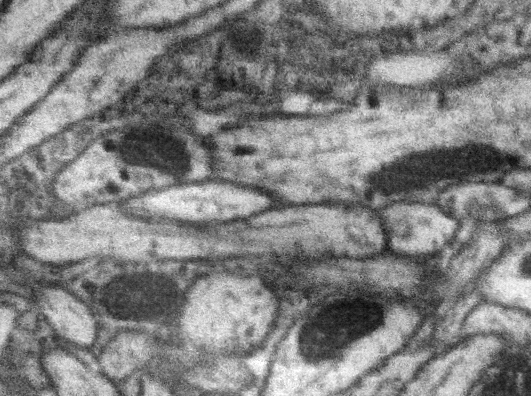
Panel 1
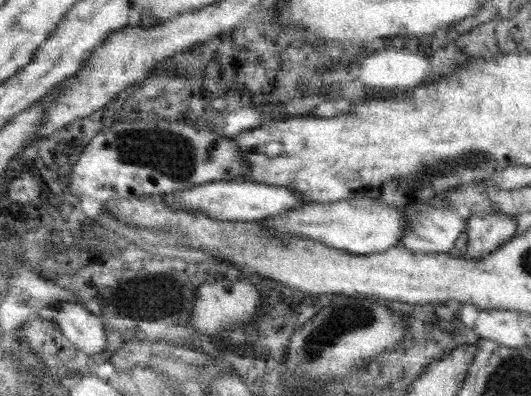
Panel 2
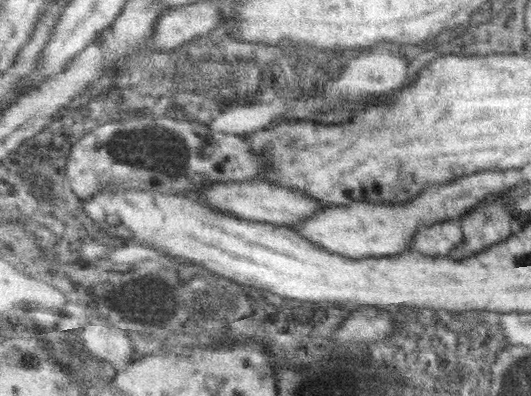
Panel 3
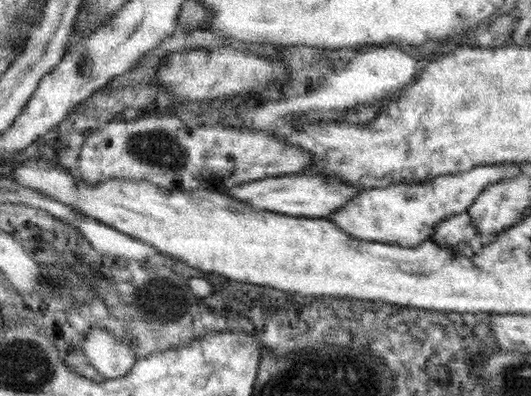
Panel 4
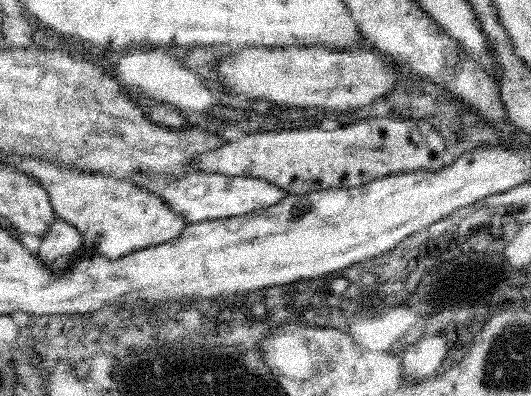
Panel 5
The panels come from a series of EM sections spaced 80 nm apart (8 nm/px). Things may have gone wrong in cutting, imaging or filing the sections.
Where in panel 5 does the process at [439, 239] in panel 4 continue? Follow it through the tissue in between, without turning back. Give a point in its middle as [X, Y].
[59, 239]

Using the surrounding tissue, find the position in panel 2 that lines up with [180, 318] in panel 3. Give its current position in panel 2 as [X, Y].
[190, 316]

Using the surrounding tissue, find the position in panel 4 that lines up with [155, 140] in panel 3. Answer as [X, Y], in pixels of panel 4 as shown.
[159, 140]

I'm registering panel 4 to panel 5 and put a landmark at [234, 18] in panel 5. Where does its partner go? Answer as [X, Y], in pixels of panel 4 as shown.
[292, 20]

